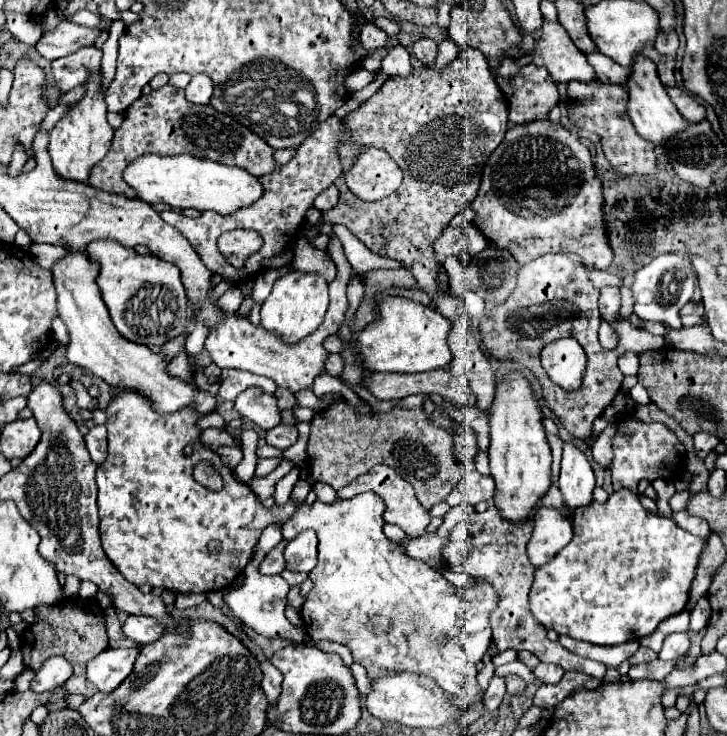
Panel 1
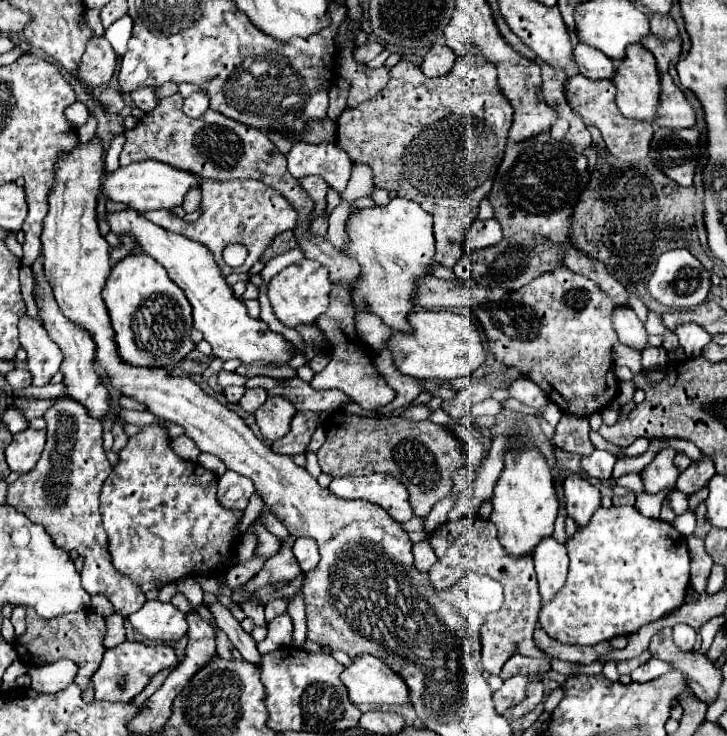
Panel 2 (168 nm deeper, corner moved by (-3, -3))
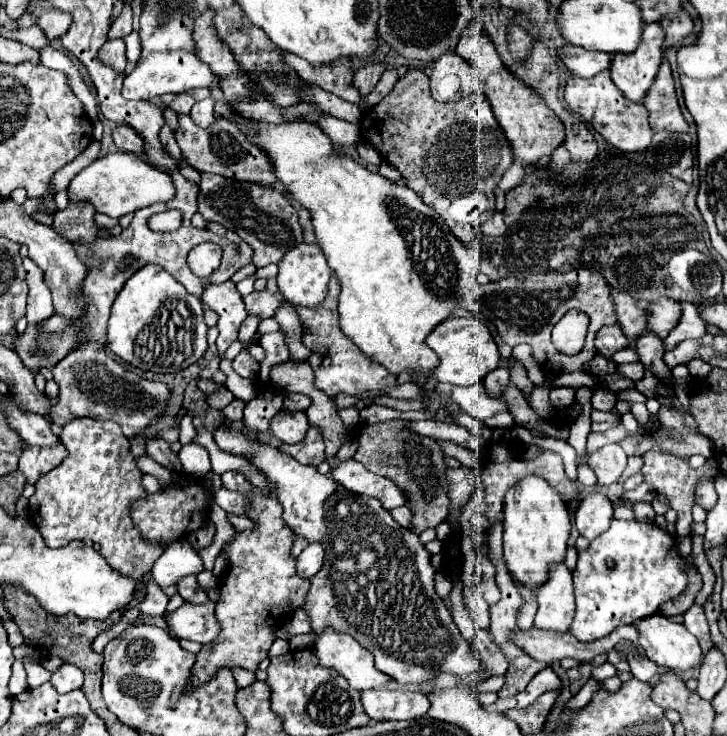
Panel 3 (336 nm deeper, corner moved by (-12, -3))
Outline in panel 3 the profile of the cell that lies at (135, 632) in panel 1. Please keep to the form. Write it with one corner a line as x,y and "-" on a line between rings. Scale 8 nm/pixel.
208,601
204,605
192,605
184,603
176,611
164,613
166,627
172,635
178,639
188,639
196,643
210,643
218,635
218,623
214,617
214,601

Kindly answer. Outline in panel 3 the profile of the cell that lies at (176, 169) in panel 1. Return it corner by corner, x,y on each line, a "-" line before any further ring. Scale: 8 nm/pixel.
110,153
96,159
86,169
82,169
68,185
70,201
90,201
98,213
110,217
120,217
152,203
168,203
176,197
176,187
166,171
158,171
154,165
138,159
134,153

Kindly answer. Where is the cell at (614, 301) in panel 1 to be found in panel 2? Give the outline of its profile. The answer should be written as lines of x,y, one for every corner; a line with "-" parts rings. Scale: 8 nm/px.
617,307
613,311
613,327
623,345
629,345
637,351
643,351
649,345
649,335
643,327
643,321
631,307

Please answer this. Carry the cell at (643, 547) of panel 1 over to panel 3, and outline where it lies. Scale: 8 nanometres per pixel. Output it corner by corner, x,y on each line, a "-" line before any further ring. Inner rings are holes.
614,517
604,535
590,541
588,549
578,551
574,569
576,613
568,631
580,643
592,643
610,635
622,623
630,625
654,615
660,605
676,599
686,585
686,559
674,535
650,521
622,521
-
608,559
614,561
612,567

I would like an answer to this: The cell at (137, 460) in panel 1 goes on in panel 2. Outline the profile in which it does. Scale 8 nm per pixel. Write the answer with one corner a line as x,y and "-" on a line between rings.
159,425
143,427
139,435
129,439
119,457
121,461
113,467
113,473
101,491
101,515
117,571
141,585
149,581
173,583
191,573
223,573
227,569
227,557
231,559
231,551
235,547
235,523
243,513
221,507
217,501
217,475
199,463
191,465
177,457
169,447
167,431

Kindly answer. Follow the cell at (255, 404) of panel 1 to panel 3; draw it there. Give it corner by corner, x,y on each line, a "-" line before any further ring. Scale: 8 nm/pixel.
278,411
270,421
270,431
282,443
300,443
308,431
304,411

